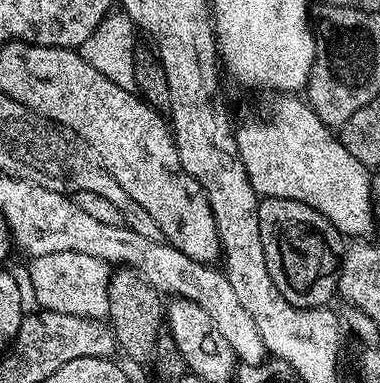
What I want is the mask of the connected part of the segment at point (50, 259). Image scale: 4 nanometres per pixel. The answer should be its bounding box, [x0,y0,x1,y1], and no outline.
[28,251,111,319]

